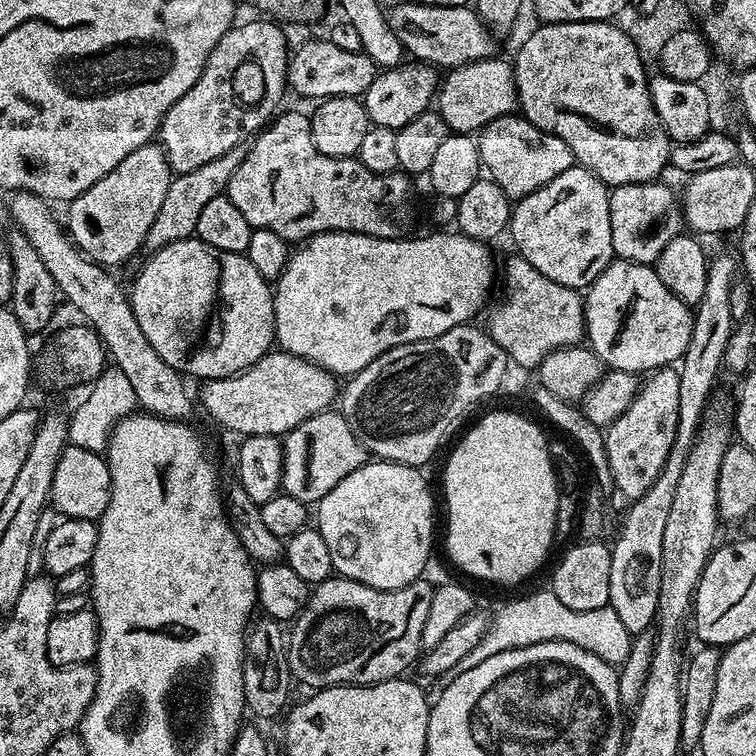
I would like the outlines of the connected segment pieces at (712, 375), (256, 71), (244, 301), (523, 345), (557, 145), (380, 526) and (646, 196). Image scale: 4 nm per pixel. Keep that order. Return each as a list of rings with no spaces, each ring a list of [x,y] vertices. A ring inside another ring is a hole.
[[[713,255],[708,261],[706,290],[694,308],[690,346],[686,346],[684,356],[678,362],[678,430],[674,446],[670,446],[670,454],[654,486],[650,486],[646,494],[627,505],[629,508],[624,516],[624,525],[616,541],[610,544],[612,557],[608,607],[614,610],[614,614],[618,614],[622,626],[626,626],[626,630],[633,634],[653,627],[658,610],[658,590],[662,586],[662,534],[666,531],[666,517],[670,515],[670,505],[674,503],[678,477],[682,470],[686,470],[686,458],[696,441],[704,410],[709,407],[712,386],[724,368],[726,346],[734,327],[730,314],[730,286],[738,278],[738,260],[735,255],[732,256]]]
[[[268,18],[258,19],[262,20],[252,20],[249,24],[237,23],[221,38],[218,46],[214,46],[214,50],[208,55],[208,61],[198,82],[194,82],[194,86],[190,86],[190,90],[186,90],[186,94],[182,94],[182,98],[178,98],[174,106],[170,106],[164,121],[160,123],[158,143],[164,149],[173,173],[198,170],[200,166],[222,158],[231,148],[237,147],[243,141],[240,139],[247,132],[255,133],[261,126],[267,125],[281,107],[280,99],[283,98],[284,92],[286,93],[288,82],[290,47],[288,48],[288,40],[279,28],[279,23]]]
[[[189,238],[167,245],[157,251],[151,258],[153,260],[145,266],[144,273],[136,280],[136,289],[131,289],[130,303],[134,310],[134,318],[138,318],[138,326],[142,326],[142,334],[146,334],[146,339],[150,341],[150,346],[154,346],[154,350],[158,350],[158,355],[162,357],[162,362],[166,362],[176,372],[187,374],[189,377],[191,377],[190,375],[197,376],[200,382],[207,382],[221,380],[227,376],[236,376],[242,370],[254,366],[254,362],[258,362],[258,358],[262,358],[267,352],[273,351],[276,339],[274,302],[272,301],[274,288],[269,281],[262,278],[262,274],[258,274],[258,270],[254,270],[254,262],[250,262],[245,253],[214,250],[206,242]]]
[[[512,254],[502,264],[502,284],[503,280],[504,297],[487,309],[486,331],[502,346],[515,367],[517,364],[520,368],[539,369],[540,363],[554,350],[575,348],[585,339],[584,296],[577,289],[555,284],[546,274],[538,274],[518,254]]]
[[[513,114],[494,118],[478,133],[480,146],[480,163],[487,175],[513,201],[521,200],[526,194],[546,186],[546,182],[554,182],[558,174],[570,170],[574,166],[572,151],[562,138],[534,126],[523,115]]]
[[[373,459],[354,470],[354,474],[346,474],[346,478],[315,505],[315,527],[320,529],[322,538],[326,538],[333,569],[344,579],[389,592],[425,575],[424,567],[432,552],[432,492],[420,472],[423,471],[419,467],[410,464]]]
[[[664,182],[651,184],[627,184],[612,188],[608,193],[610,198],[610,238],[612,239],[612,251],[619,259],[629,260],[635,264],[655,265],[658,254],[674,242],[676,236],[681,235],[685,227],[684,214],[681,201],[664,185]]]

